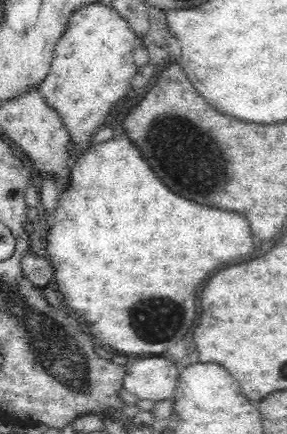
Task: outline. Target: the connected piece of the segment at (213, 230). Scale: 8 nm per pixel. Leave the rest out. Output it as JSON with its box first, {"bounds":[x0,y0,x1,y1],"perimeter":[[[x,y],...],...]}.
{"bounds":[43,138,254,356],"perimeter":[[[112,138],[101,143],[93,144],[80,158],[72,162],[70,170],[70,186],[64,191],[59,192],[58,206],[54,210],[53,217],[49,218],[43,230],[47,236],[47,254],[52,263],[54,278],[56,278],[57,293],[60,294],[60,300],[70,306],[70,310],[78,312],[86,324],[90,326],[90,335],[100,338],[107,347],[121,353],[124,356],[148,354],[162,355],[162,352],[168,350],[171,343],[176,344],[186,336],[186,332],[194,326],[196,322],[196,292],[198,286],[204,282],[206,276],[210,276],[216,268],[222,264],[228,264],[232,260],[238,260],[240,256],[246,256],[254,250],[254,240],[250,232],[250,224],[244,216],[234,214],[234,212],[224,212],[224,210],[214,210],[208,206],[200,206],[188,198],[178,196],[172,192],[156,174],[150,170],[148,162],[144,160],[140,150],[134,146],[134,143],[124,139]]]}

